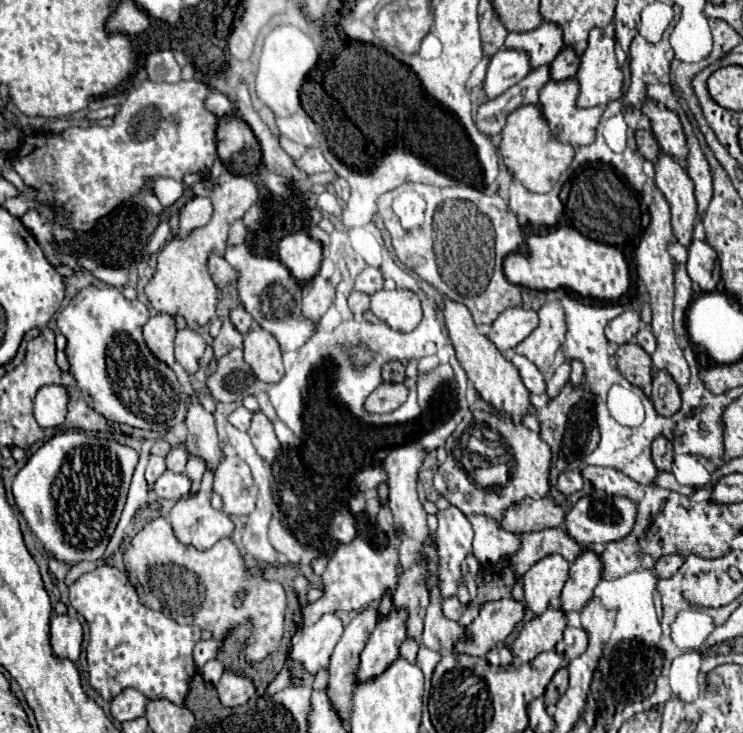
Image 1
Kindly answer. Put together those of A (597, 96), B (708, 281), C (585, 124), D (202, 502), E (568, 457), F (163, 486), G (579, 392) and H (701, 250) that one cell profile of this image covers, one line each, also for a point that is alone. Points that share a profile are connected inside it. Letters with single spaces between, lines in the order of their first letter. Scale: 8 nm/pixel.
A
B H
C
D
E G
F

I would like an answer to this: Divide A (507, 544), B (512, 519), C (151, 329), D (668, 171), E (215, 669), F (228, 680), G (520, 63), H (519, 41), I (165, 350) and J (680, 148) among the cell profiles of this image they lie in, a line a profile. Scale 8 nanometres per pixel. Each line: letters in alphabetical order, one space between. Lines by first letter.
A
B
C I
D
E
F
G
H
J

